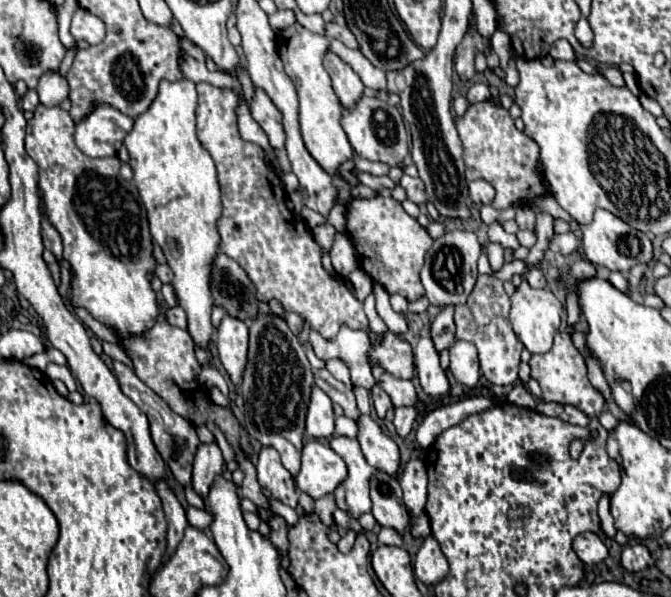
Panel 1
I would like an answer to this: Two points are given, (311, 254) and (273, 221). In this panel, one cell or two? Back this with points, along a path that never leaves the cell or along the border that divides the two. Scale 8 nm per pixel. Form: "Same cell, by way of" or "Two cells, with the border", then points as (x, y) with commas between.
Same cell, by way of (310, 246)

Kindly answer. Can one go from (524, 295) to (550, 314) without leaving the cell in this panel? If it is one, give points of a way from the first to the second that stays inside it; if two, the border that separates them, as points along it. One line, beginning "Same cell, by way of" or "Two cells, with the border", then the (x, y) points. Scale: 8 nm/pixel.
Same cell, by way of (536, 305)

